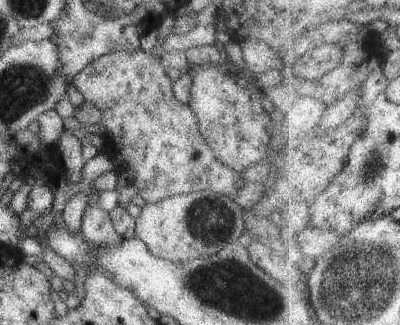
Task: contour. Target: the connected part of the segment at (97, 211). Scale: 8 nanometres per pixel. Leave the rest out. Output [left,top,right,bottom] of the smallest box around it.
[78,186,123,248]

